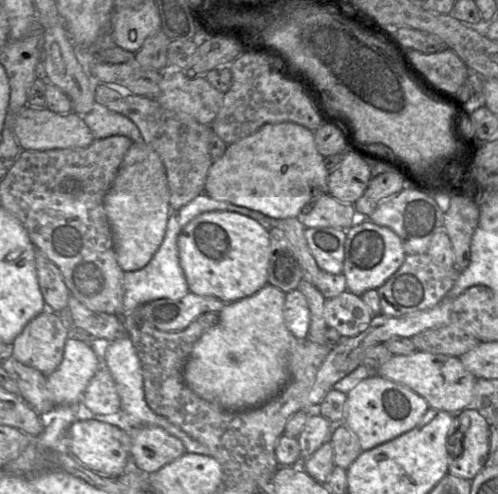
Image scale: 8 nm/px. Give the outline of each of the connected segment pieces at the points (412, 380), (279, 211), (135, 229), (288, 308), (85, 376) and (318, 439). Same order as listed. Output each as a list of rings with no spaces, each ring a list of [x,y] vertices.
[[[416,351],[411,355],[394,355],[383,364],[377,375],[402,384],[423,397],[430,408],[459,413],[472,405],[477,378],[468,372],[459,357]]]
[[[293,122],[265,124],[251,135],[228,145],[223,156],[213,161],[204,193],[214,200],[254,210],[277,220],[297,217],[304,206],[328,194],[329,172],[324,158],[316,147],[313,131]]]
[[[133,142],[104,197],[117,261],[124,271],[144,268],[160,247],[170,216],[169,189],[160,156],[144,142]]]
[[[300,290],[285,293],[284,321],[288,330],[299,340],[305,340],[310,327],[310,310]]]
[[[69,337],[61,364],[46,376],[55,405],[82,403],[83,394],[100,363],[100,356],[88,341]]]
[[[317,411],[309,414],[309,417],[297,437],[301,450],[301,460],[311,456],[321,445],[330,441],[334,424],[320,415]]]

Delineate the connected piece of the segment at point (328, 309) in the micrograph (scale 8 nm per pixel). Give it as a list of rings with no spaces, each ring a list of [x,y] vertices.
[[[346,290],[334,298],[325,299],[324,318],[327,327],[337,330],[342,338],[349,338],[365,330],[373,314],[360,296]]]

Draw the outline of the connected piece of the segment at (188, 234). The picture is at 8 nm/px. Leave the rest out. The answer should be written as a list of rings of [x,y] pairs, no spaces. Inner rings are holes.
[[[239,213],[200,214],[178,236],[180,266],[189,292],[232,303],[254,295],[268,284],[269,229]]]

